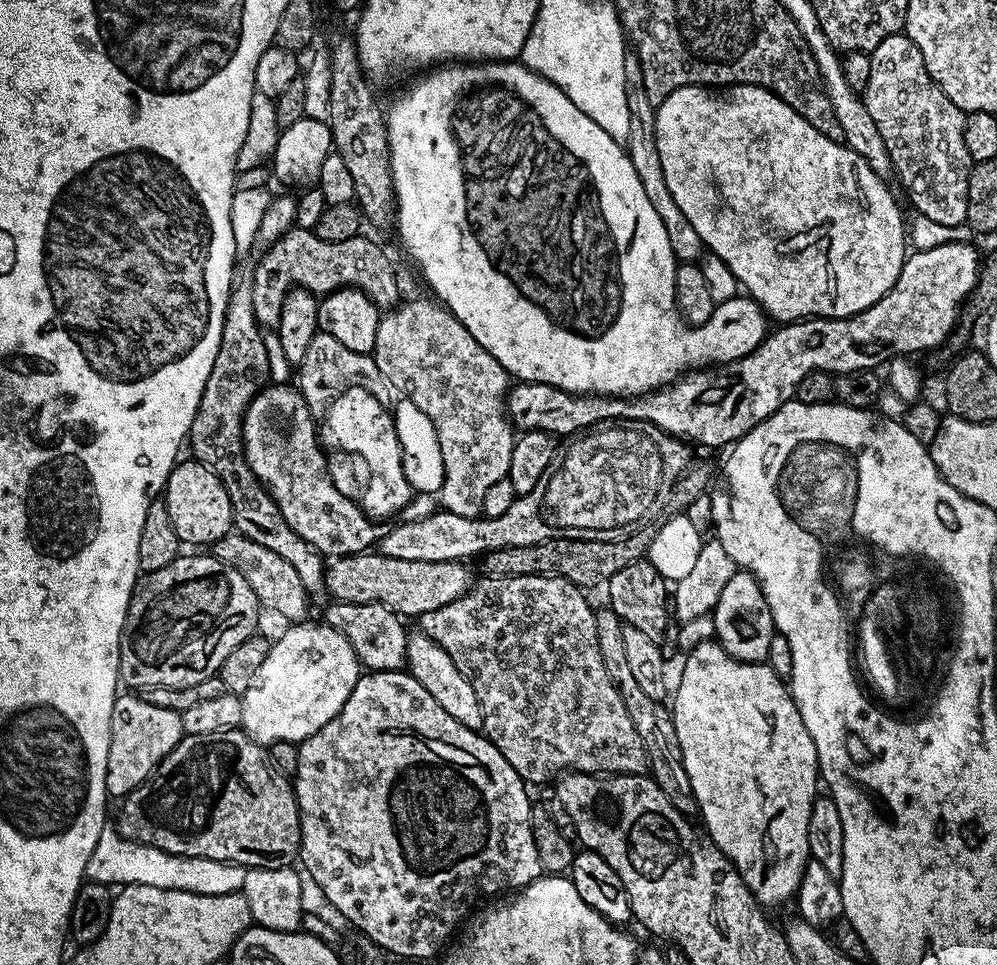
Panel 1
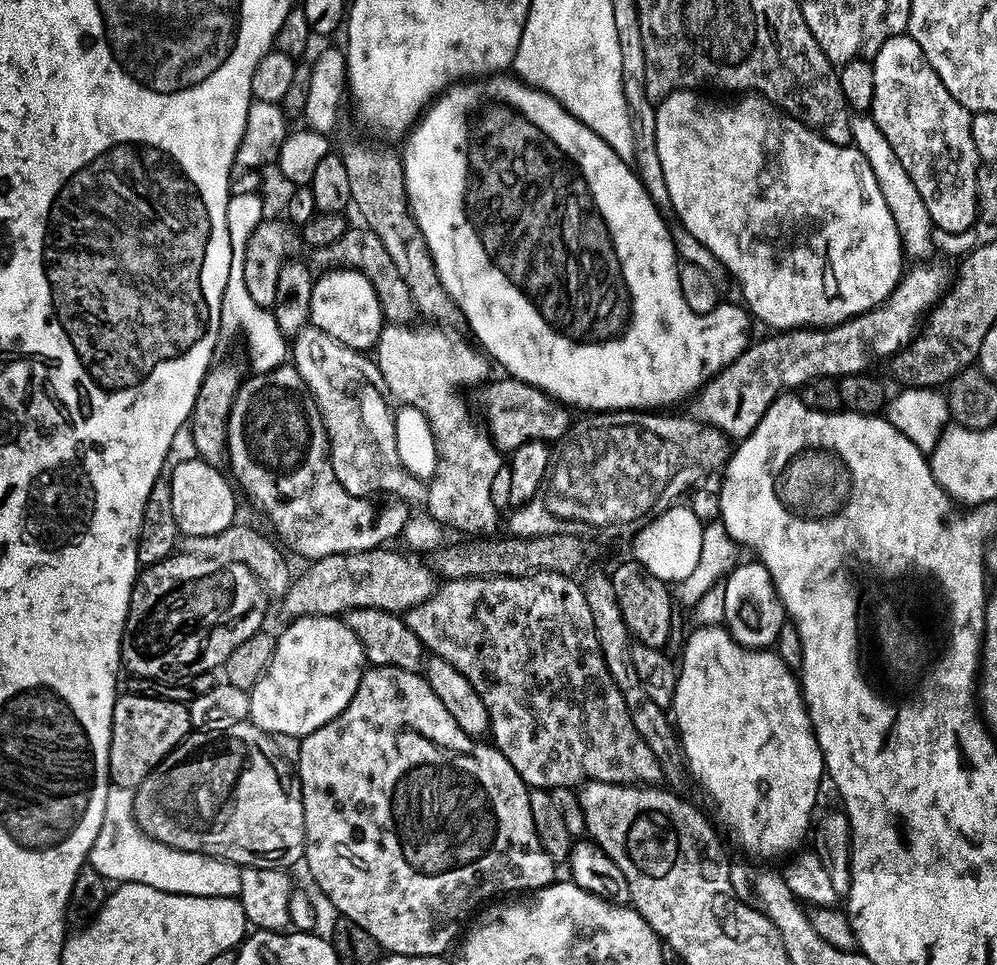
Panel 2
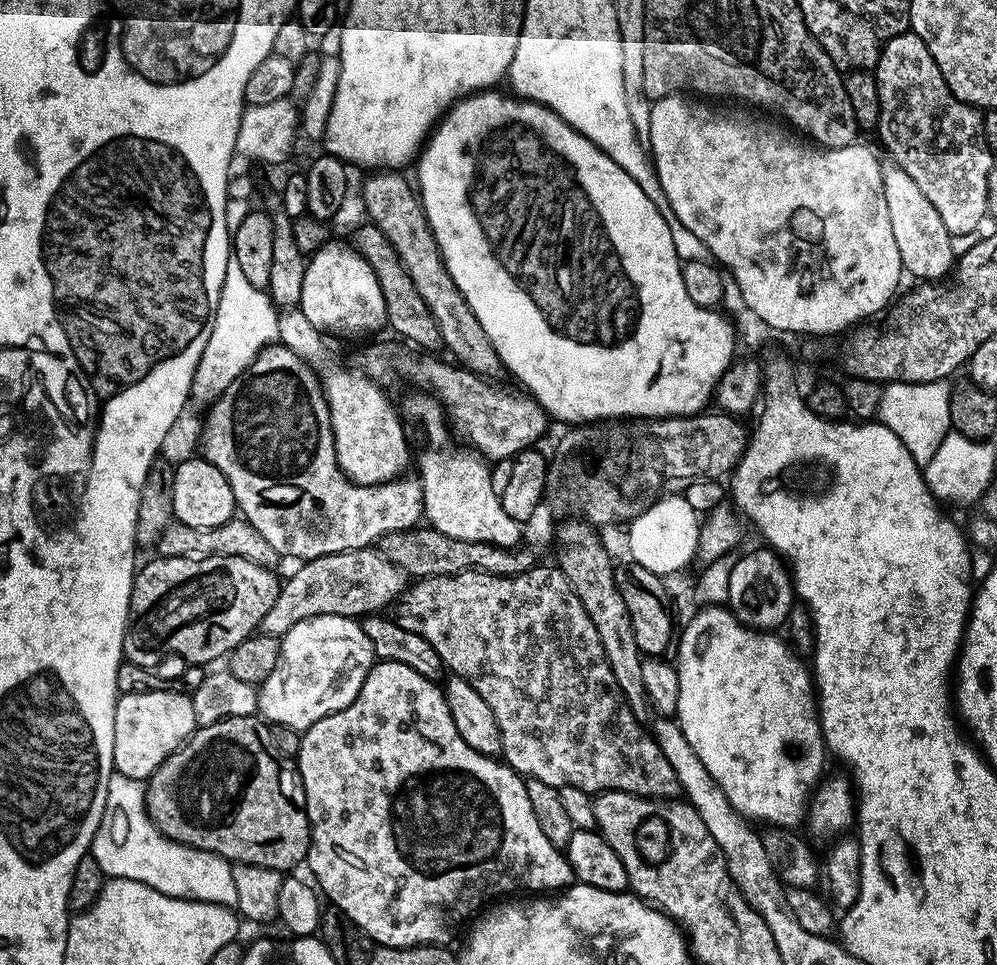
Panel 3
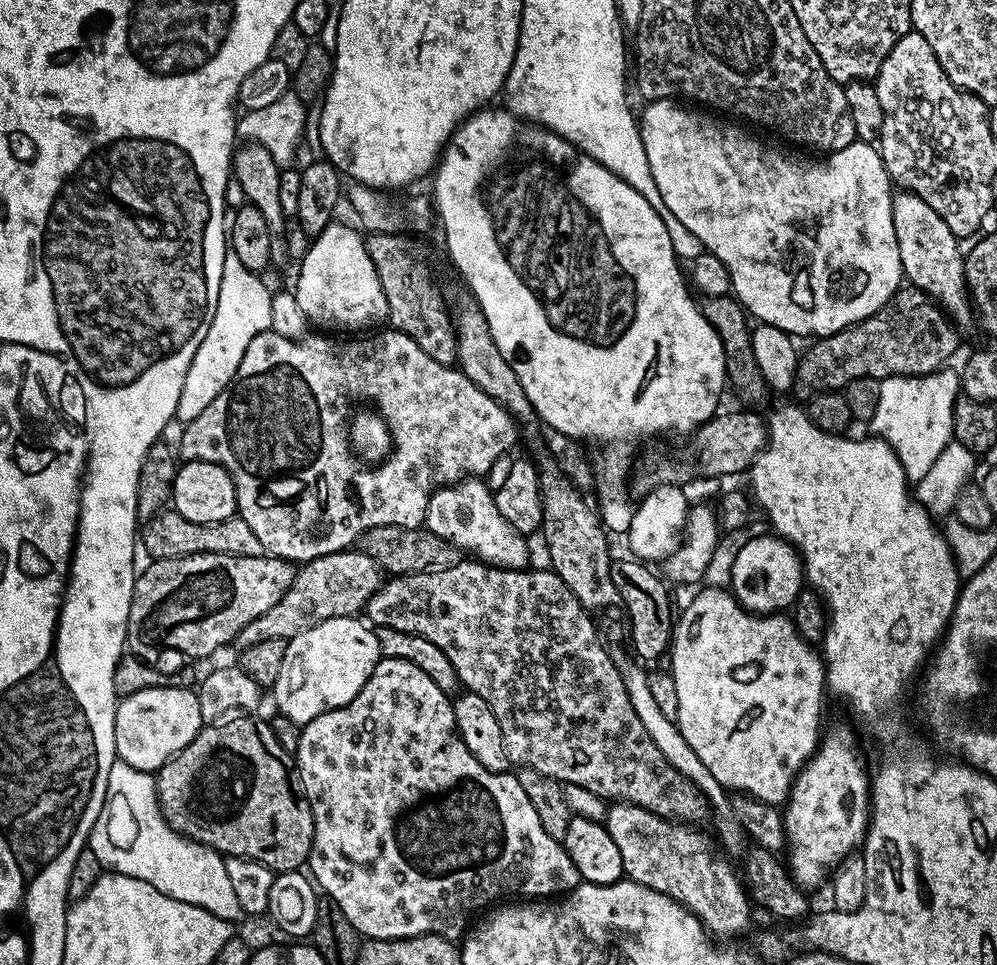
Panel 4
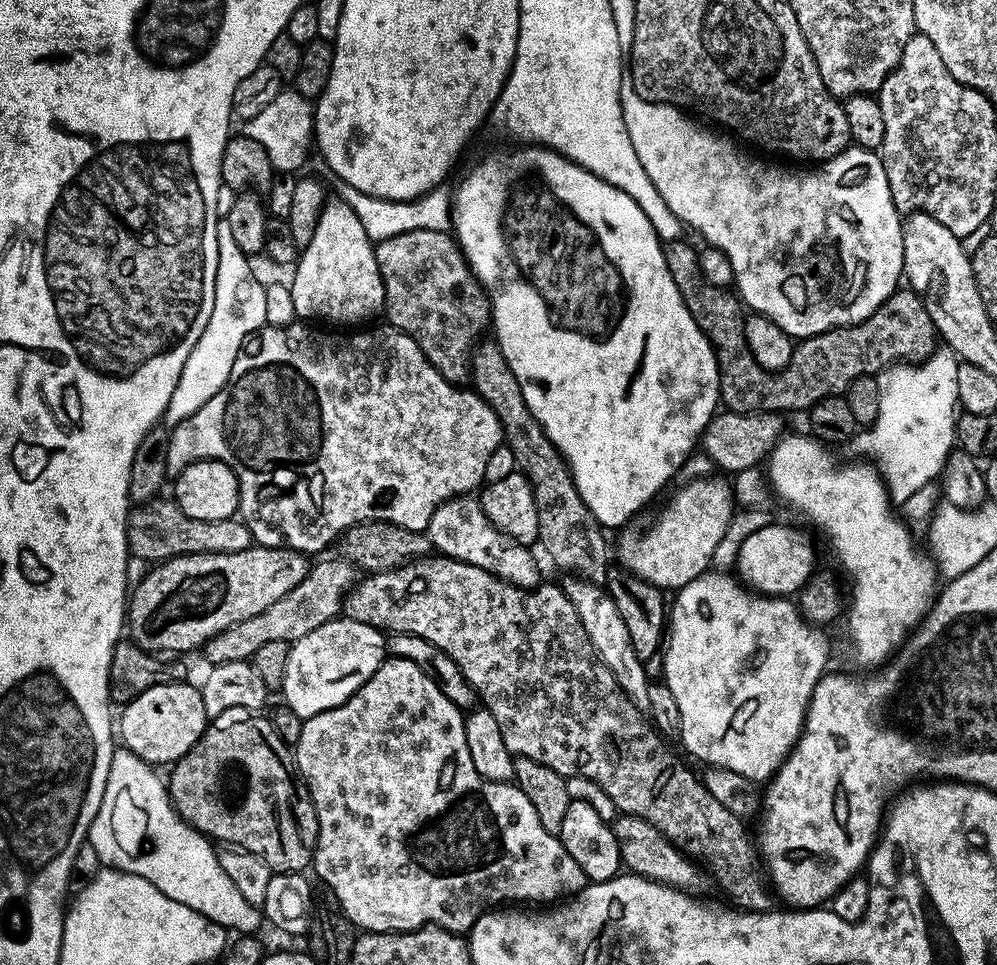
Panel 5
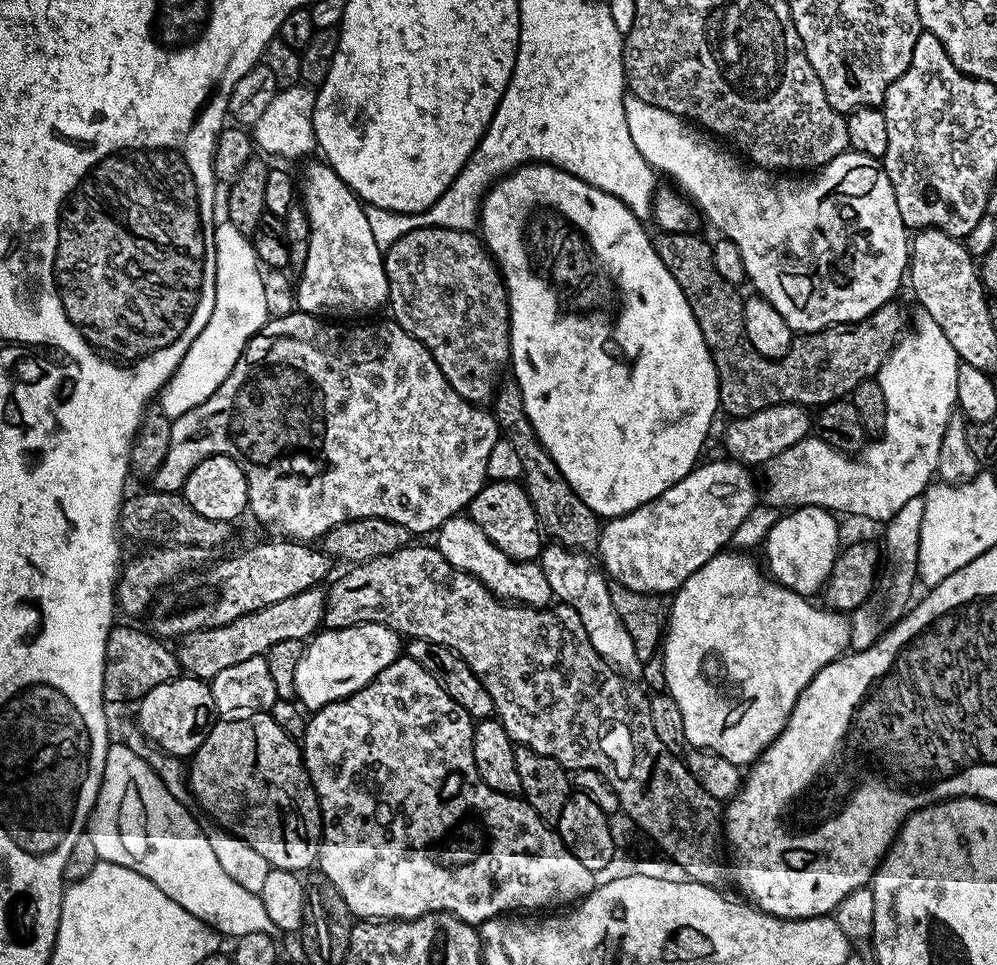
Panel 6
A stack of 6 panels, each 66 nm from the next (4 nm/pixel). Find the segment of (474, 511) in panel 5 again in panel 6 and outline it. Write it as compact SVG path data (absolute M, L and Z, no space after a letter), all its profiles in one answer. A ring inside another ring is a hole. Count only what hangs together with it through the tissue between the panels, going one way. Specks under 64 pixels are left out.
M467 515L450 517L435 533L434 539L434 547L440 551L442 558L446 558L446 562L450 562L450 566L470 574L500 599L525 604L527 608L546 608L553 603L550 582L546 582L546 574L539 563L511 560L498 550L498 546L494 546L494 542L490 542L490 538L486 538L484 531Z

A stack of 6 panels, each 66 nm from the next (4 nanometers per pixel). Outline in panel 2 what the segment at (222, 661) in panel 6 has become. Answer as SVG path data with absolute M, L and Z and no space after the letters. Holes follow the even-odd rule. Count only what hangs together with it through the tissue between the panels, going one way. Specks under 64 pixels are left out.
M381 546L372 548L369 552L334 554L311 561L307 565L308 569L293 579L288 592L282 598L285 614L288 618L339 617L355 608L403 614L429 600L438 587L437 573L427 563L418 561L421 559L413 558L403 551L387 552L388 550Z

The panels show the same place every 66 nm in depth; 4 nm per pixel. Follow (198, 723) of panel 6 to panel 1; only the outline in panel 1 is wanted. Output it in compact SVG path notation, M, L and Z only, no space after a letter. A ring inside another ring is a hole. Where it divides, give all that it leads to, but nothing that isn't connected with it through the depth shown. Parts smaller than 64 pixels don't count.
M136 694L117 695L110 718L110 750L106 762L106 790L109 797L123 798L133 792L142 781L149 779L170 750L178 746L186 733L182 715L164 704L139 700Z

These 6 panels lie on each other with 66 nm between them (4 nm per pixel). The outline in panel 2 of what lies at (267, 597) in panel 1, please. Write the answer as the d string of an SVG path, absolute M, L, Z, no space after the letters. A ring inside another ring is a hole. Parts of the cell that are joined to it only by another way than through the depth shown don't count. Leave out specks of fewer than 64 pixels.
M234 522L219 534L206 534L205 536L186 536L182 540L182 548L187 555L197 556L203 560L214 560L217 564L241 564L256 576L256 581L264 587L265 593L272 598L283 598L288 592L294 579L294 571L288 565L289 557L275 544L267 540L256 529L248 524Z

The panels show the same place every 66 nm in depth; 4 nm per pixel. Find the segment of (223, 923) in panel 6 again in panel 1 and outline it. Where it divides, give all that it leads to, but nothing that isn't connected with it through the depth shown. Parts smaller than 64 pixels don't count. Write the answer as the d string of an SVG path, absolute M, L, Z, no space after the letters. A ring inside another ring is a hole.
M106 826L102 830L90 854L84 874L88 880L97 880L109 886L141 884L158 886L162 890L182 890L207 896L240 892L246 882L246 871L239 864L228 864L224 860L197 860L194 856L166 854L157 848L127 840L112 826Z

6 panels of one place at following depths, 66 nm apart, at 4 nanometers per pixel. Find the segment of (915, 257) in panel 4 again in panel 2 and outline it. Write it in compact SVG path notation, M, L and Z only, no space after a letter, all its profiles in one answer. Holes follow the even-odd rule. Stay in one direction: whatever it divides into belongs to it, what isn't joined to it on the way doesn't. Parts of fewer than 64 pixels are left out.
M856 114L850 122L852 135L851 147L857 148L870 162L870 170L874 170L874 178L878 182L878 190L882 190L882 198L886 198L886 206L890 206L890 214L894 214L894 222L898 226L900 246L909 257L928 258L934 252L934 225L926 210L926 202L922 202L922 194L918 194L918 186L906 174L906 166L898 162L898 154L894 154L894 146L886 142L886 134L878 130L871 115Z

